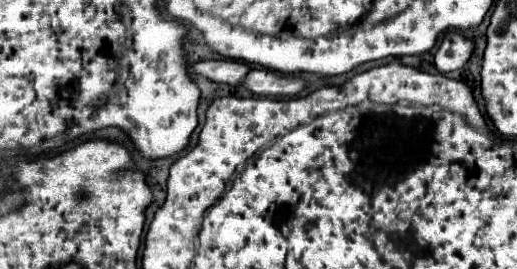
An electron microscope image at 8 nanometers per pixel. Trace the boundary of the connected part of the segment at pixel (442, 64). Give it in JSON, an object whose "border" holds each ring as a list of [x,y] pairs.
{"border":[[[459,31],[445,33],[437,53],[435,53],[435,65],[441,73],[451,73],[455,69],[461,69],[469,57],[473,55],[475,43],[467,37],[463,37]]]}

